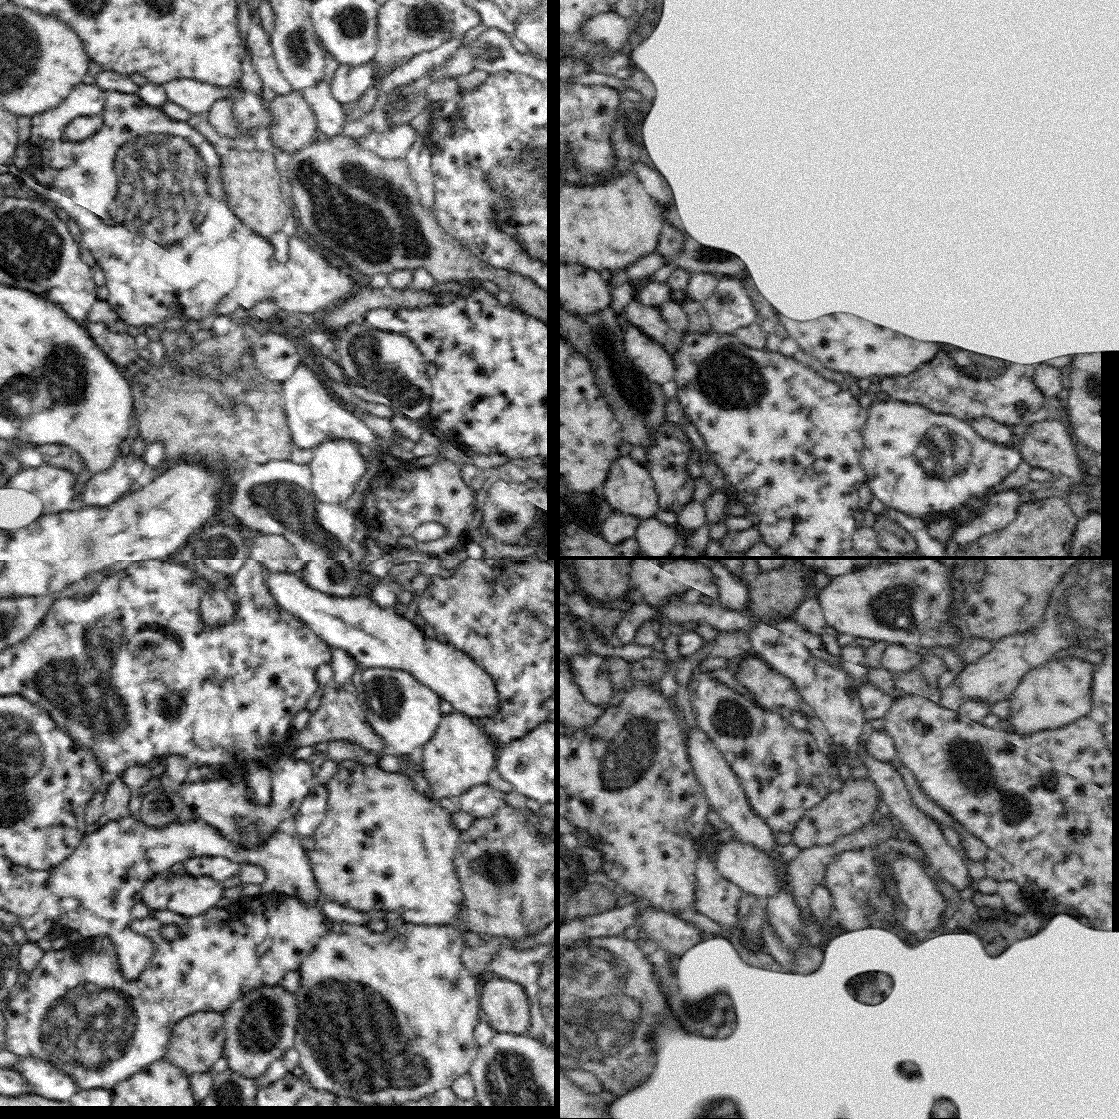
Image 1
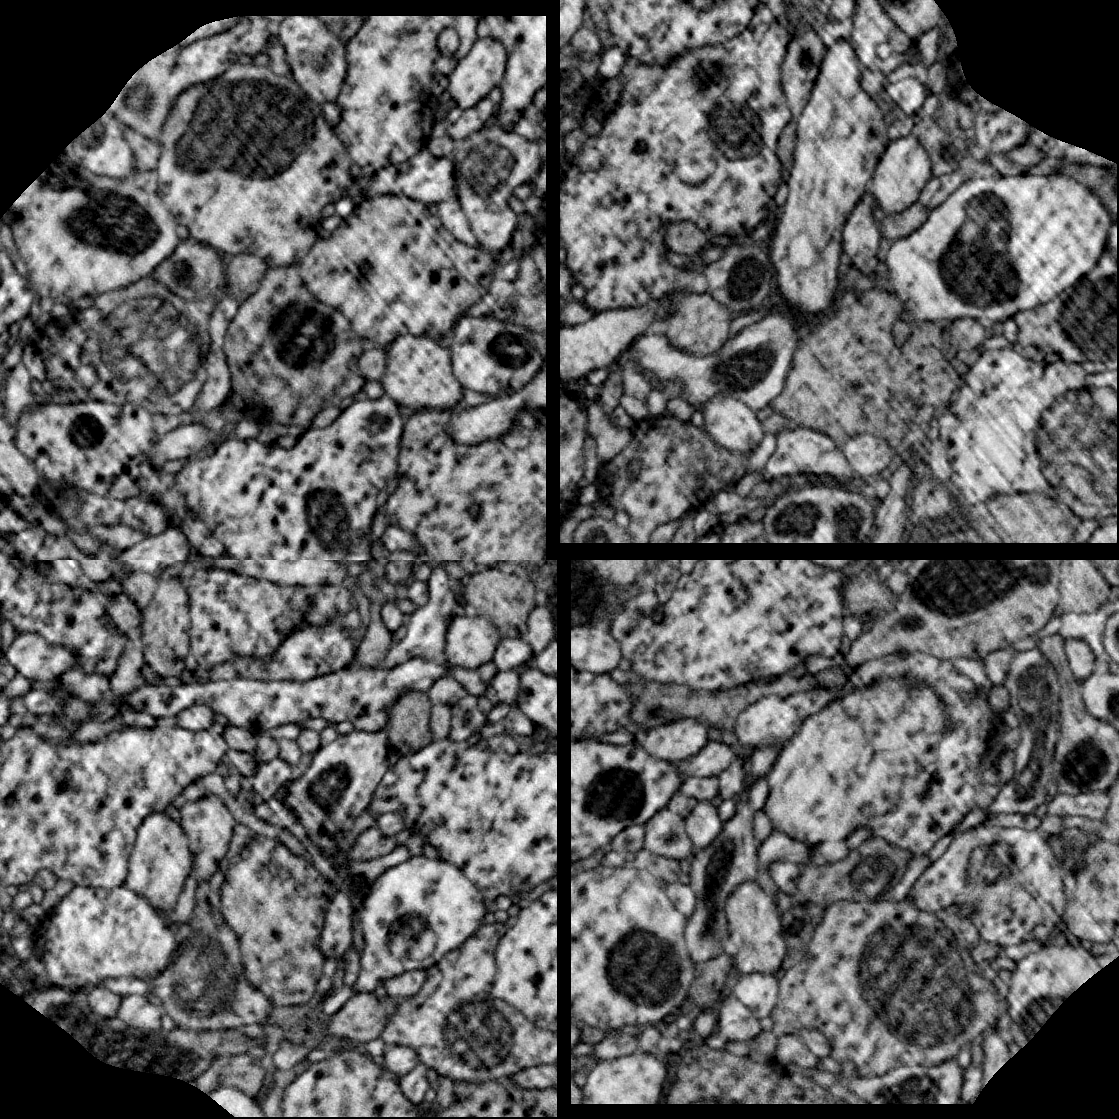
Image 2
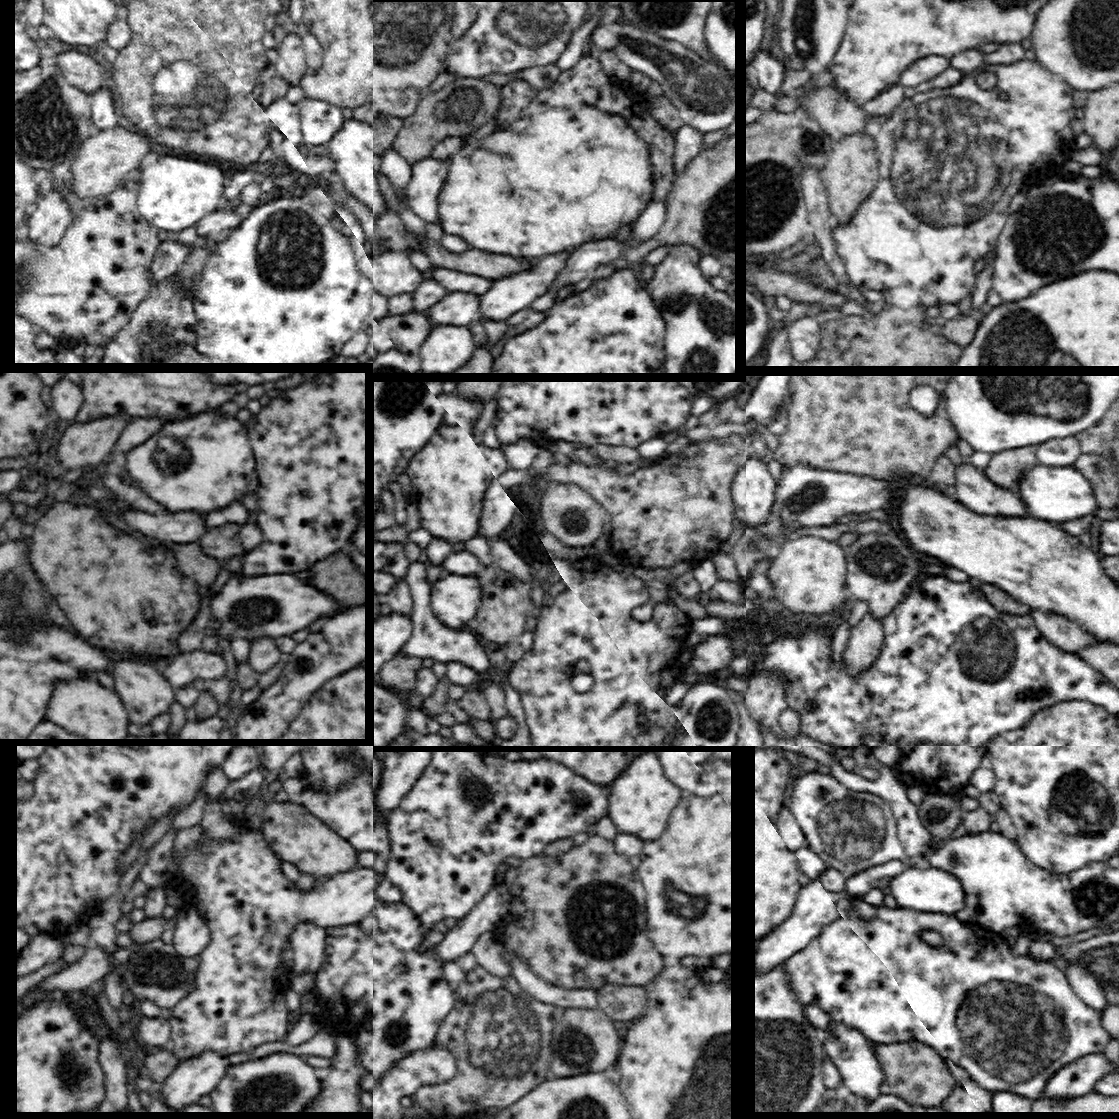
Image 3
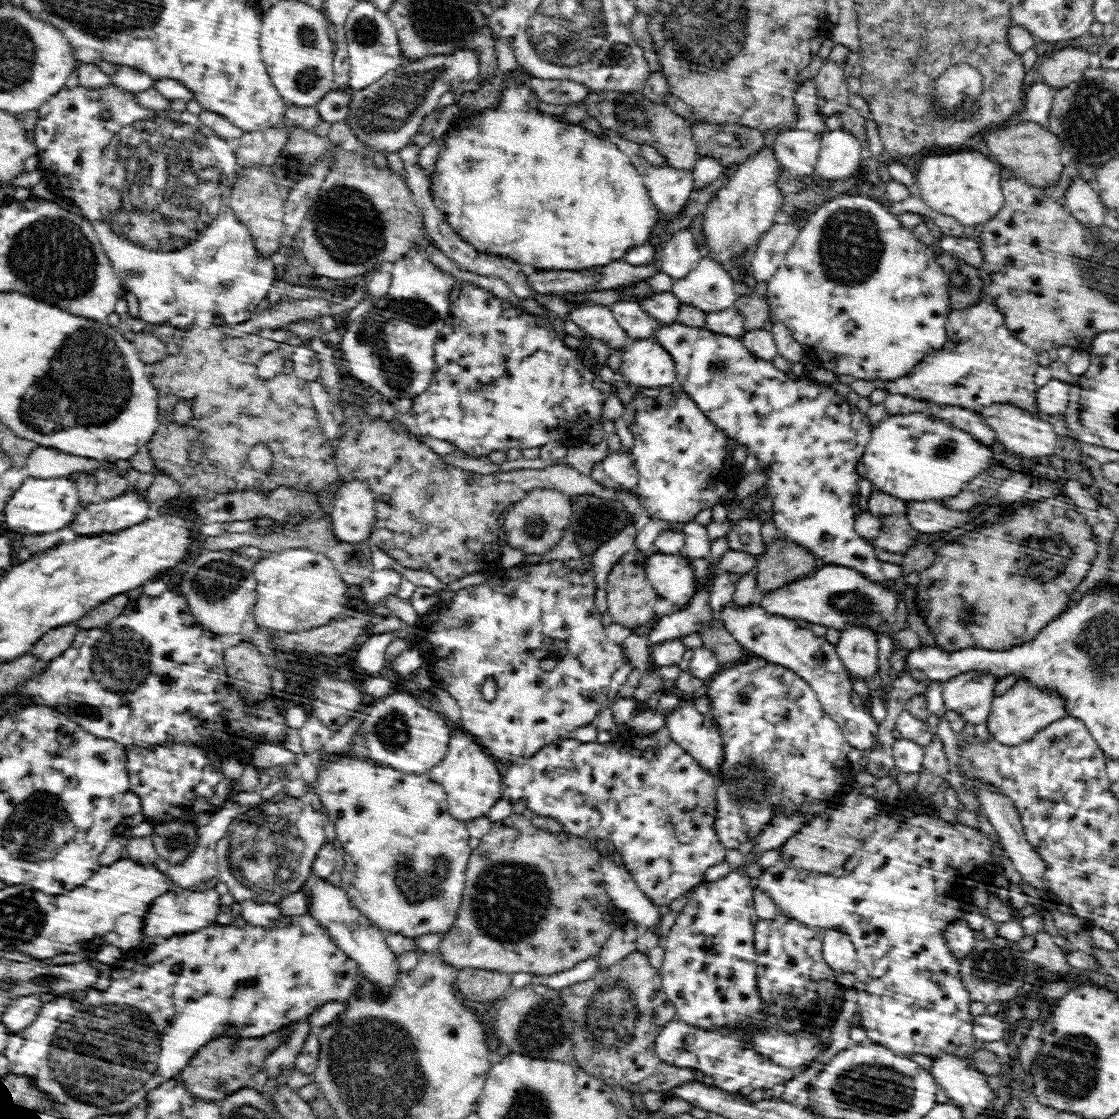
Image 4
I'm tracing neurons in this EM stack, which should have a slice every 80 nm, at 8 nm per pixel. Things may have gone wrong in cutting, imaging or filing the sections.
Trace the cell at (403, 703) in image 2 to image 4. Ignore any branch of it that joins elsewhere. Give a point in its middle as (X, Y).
(782, 561)

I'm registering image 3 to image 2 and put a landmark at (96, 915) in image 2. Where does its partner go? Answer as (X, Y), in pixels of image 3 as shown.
(0, 722)

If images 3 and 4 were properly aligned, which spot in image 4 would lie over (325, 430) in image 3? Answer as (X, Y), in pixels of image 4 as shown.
(795, 423)

